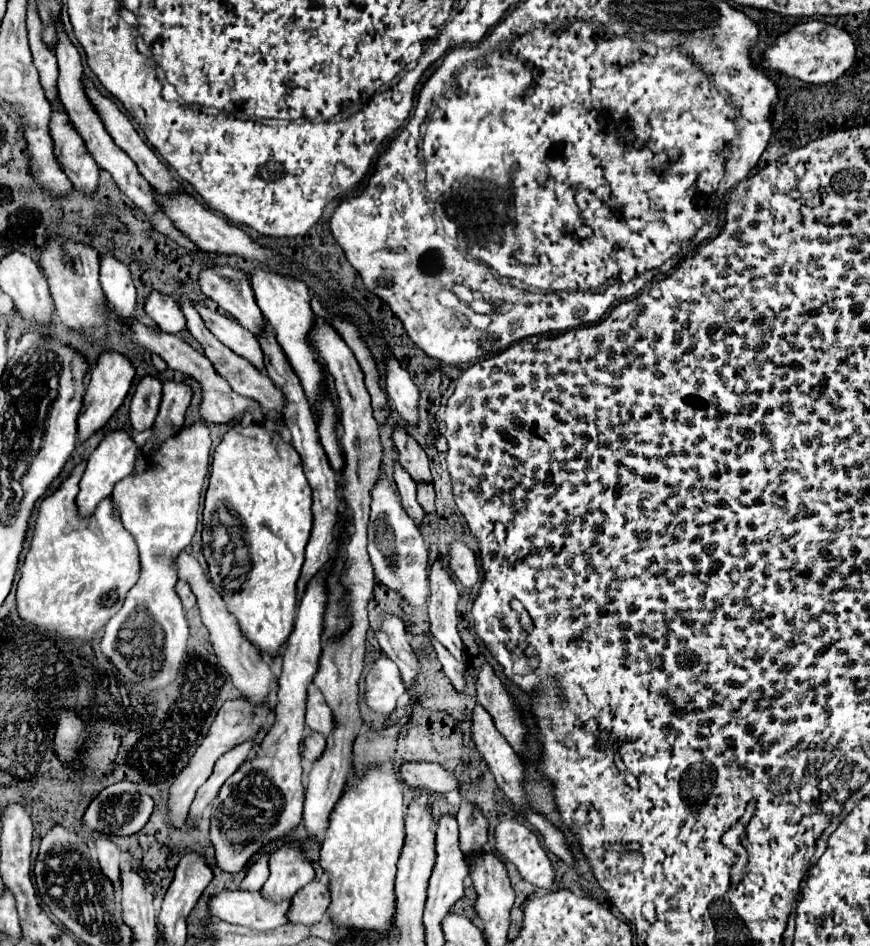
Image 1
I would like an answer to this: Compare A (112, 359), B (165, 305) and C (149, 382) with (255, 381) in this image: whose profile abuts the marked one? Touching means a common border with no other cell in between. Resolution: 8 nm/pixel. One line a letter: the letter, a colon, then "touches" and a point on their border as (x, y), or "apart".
A: apart
B: touches (184, 314)
C: apart

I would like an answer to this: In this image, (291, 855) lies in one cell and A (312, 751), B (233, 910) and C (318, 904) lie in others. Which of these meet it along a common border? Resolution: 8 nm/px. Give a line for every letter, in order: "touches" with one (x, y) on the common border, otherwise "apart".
A: apart
B: touches (273, 899)
C: touches (302, 887)

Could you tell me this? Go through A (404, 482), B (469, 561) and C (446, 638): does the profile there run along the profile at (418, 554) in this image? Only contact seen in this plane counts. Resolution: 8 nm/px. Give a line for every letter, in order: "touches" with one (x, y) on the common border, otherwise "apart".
A: touches (406, 511)
B: apart
C: touches (429, 584)

